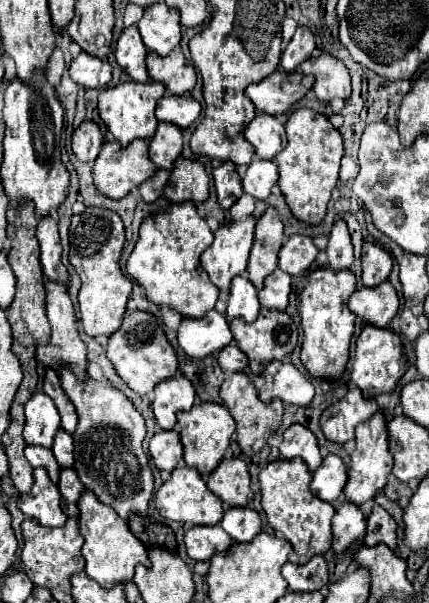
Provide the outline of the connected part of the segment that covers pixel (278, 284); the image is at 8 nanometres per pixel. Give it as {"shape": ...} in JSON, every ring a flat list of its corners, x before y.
{"shape":[[276,269,270,277,266,277,264,289,258,293,258,299,266,309,284,311,288,307,290,291,292,291,292,277,288,273,282,273,282,269]]}

